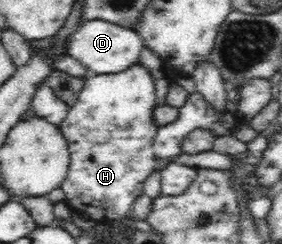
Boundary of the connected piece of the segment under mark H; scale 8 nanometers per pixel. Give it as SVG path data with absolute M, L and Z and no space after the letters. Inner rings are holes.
M139 62L116 74L98 74L85 79L79 97L67 111L67 117L58 125L70 153L67 177L60 188L66 194L65 203L73 205L72 209L77 209L77 213L89 213L93 219L121 219L129 211L132 213L134 201L144 193L145 179L158 165L152 146L158 130L151 118L155 106L153 76Z

